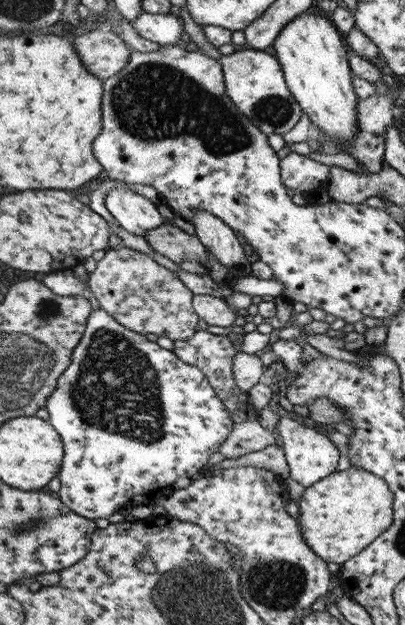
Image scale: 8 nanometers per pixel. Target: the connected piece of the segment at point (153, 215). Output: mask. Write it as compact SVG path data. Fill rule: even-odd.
M123 185L110 189L103 204L126 233L143 237L146 231L163 224L156 205Z

